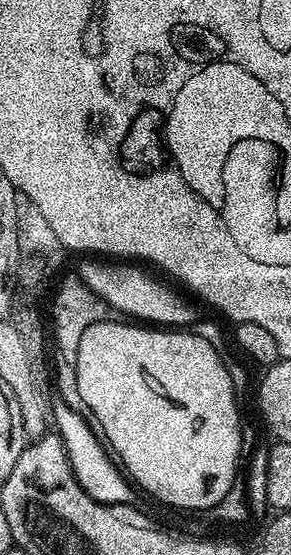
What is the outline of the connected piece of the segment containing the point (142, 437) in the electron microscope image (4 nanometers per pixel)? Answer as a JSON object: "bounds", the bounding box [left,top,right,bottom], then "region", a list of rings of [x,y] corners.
{"bounds":[79,320,244,505],"region":[[[126,320],[117,322],[97,322],[90,327],[85,339],[85,351],[79,361],[79,389],[83,389],[83,397],[87,397],[87,405],[99,413],[99,421],[103,421],[103,429],[107,429],[107,437],[115,441],[115,449],[123,453],[123,461],[131,465],[131,473],[151,489],[151,493],[159,493],[159,497],[167,497],[167,501],[175,501],[175,505],[211,505],[211,501],[219,501],[223,497],[223,489],[227,489],[227,481],[231,481],[231,464],[234,463],[239,450],[239,433],[244,428],[239,421],[239,405],[235,402],[235,381],[223,362],[223,357],[203,337],[193,331],[176,331],[171,327],[144,327],[139,323]]]}

